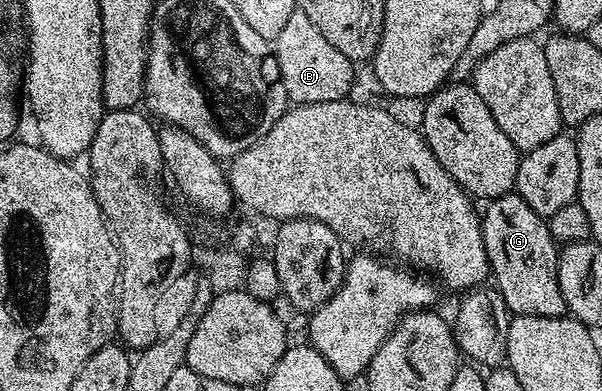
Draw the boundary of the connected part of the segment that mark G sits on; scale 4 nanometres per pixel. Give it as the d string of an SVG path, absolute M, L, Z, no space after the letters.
M515 192L505 194L502 198L494 198L486 206L489 207L483 210L481 218L483 242L489 256L492 281L495 283L496 290L502 294L510 315L566 317L565 301L563 292L559 290L559 276L557 275L559 246L551 236L548 221L539 217L527 204L527 200L523 200Z

